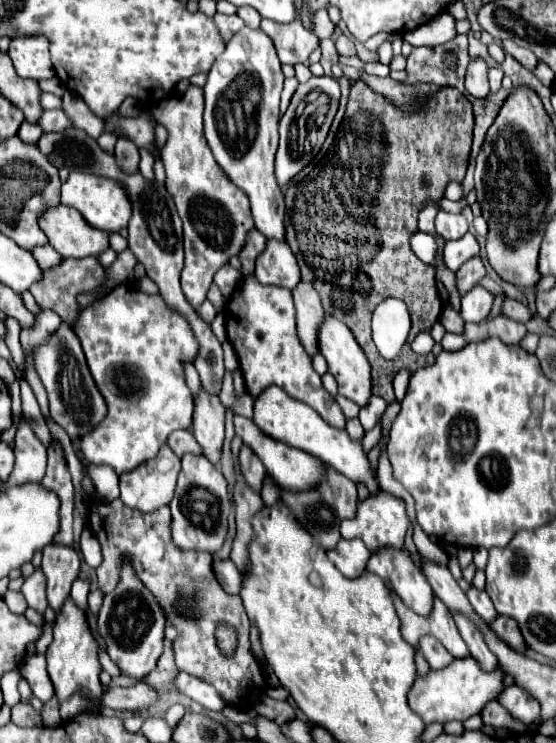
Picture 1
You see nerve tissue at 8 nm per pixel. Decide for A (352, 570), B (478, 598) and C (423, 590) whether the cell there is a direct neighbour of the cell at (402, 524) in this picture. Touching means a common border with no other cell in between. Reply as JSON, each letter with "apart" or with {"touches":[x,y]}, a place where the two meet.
{"A":{"touches":[358,539]},"B":"apart","C":{"touches":[387,545]}}

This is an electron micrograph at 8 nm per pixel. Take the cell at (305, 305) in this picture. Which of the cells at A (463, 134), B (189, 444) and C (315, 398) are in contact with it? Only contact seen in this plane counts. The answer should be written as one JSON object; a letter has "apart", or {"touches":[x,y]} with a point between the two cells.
{"A":{"touches":[317,292]},"B":"apart","C":{"touches":[296,325]}}

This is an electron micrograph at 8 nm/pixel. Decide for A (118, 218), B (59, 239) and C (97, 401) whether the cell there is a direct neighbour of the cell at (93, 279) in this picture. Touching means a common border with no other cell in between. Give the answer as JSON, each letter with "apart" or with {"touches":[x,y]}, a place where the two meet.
{"A":"apart","B":{"touches":[81,257]},"C":{"touches":[67,324]}}

